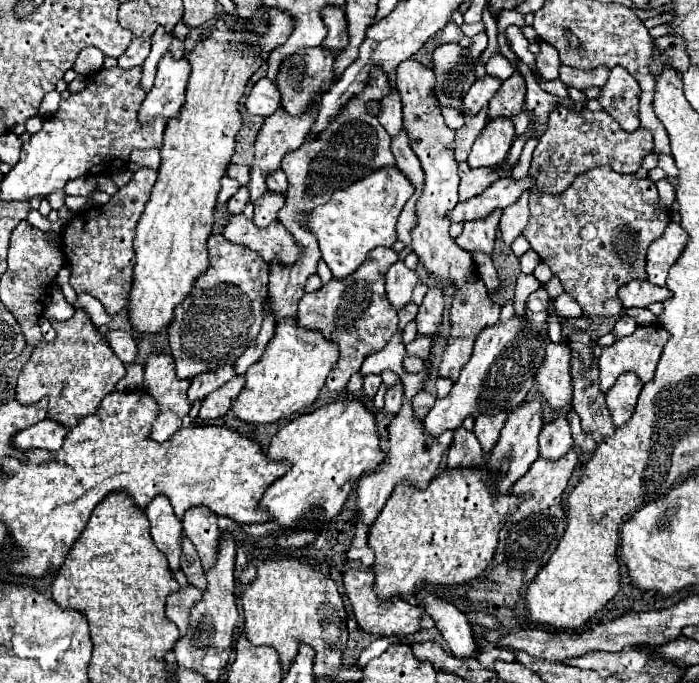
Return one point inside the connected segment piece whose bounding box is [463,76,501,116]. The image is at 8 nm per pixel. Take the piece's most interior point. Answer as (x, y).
(482, 91)

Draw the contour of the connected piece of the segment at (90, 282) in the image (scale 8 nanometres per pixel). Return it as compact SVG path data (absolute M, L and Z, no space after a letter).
M141 166L131 182L119 188L103 206L91 206L73 214L61 232L65 262L71 268L69 284L77 294L95 296L109 316L115 316L125 306L129 284L133 282L133 238L135 226L151 196L157 180L157 170Z

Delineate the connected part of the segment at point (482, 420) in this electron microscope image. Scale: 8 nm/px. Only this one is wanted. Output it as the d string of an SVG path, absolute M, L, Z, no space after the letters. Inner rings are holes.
M511 410L499 412L499 414L495 414L495 416L481 414L481 416L475 420L475 436L479 438L481 448L483 448L485 454L489 454L489 452L493 450L493 446L497 444L499 434L501 434L501 428L505 426L509 412L511 412Z

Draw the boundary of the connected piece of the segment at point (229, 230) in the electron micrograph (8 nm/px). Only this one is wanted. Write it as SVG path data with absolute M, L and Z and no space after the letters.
M237 214L223 228L223 236L233 244L243 244L249 250L255 250L269 266L293 266L303 254L303 246L295 242L293 234L281 222L273 222L267 228L257 228L243 214Z

